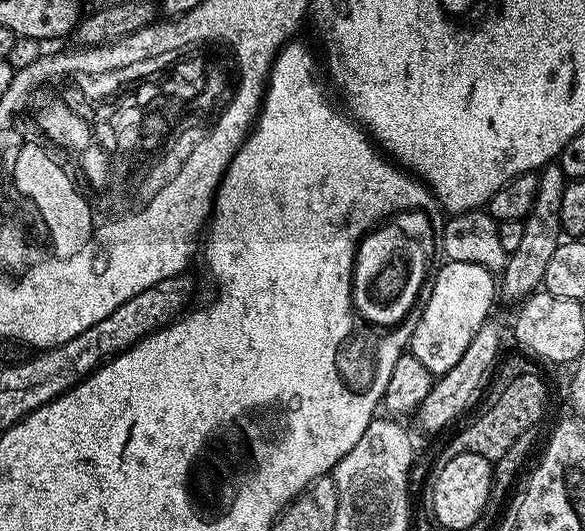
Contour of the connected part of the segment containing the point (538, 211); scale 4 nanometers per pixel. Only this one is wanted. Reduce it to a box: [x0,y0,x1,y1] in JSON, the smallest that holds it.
[498,162,566,305]

